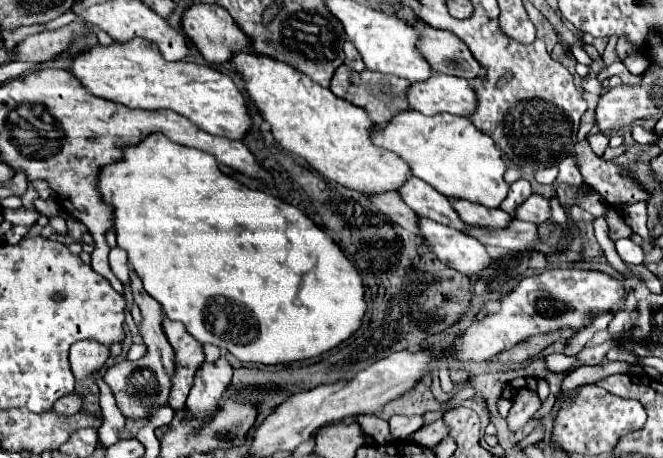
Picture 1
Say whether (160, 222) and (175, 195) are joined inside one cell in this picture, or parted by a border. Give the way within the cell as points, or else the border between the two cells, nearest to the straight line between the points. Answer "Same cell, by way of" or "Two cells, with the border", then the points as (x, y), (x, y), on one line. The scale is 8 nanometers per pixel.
Same cell, by way of (167, 207)

